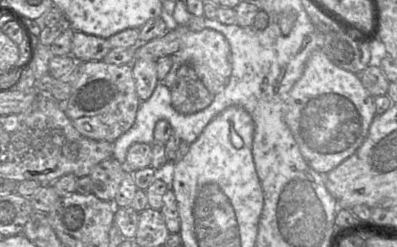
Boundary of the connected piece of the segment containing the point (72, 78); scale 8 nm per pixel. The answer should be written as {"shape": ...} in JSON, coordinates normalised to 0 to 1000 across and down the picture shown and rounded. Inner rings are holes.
{"shape":[[[257,243],[194,255],[169,324],[179,344],[179,385],[169,409],[146,417],[207,551],[287,579],[330,518],[355,413],[343,372],[330,259],[290,263]]]}

